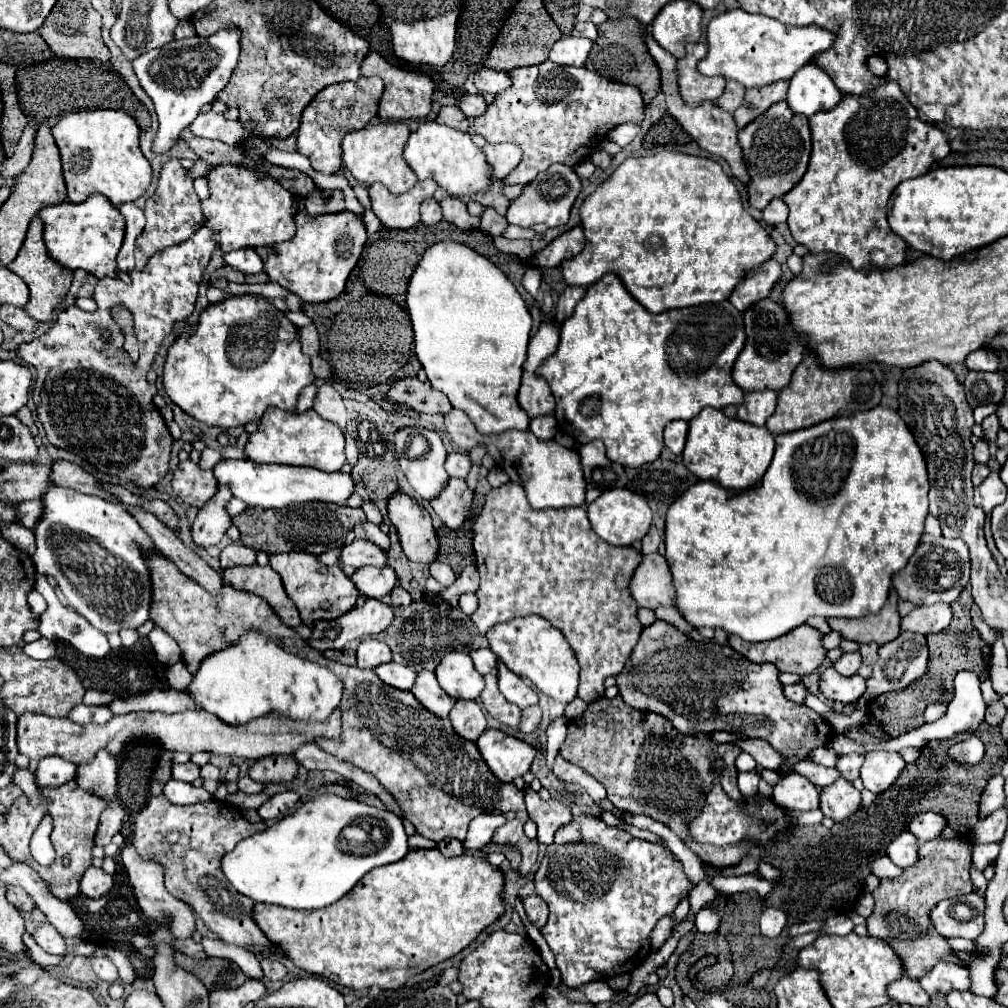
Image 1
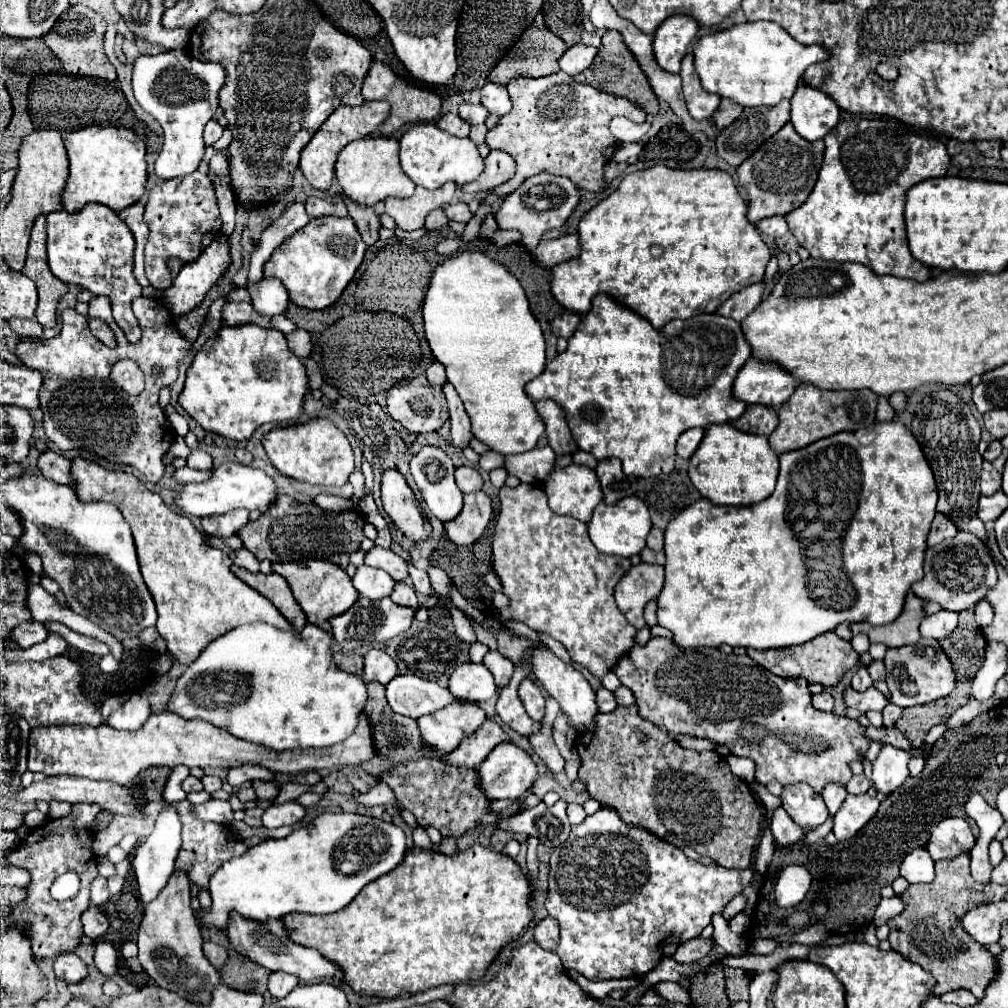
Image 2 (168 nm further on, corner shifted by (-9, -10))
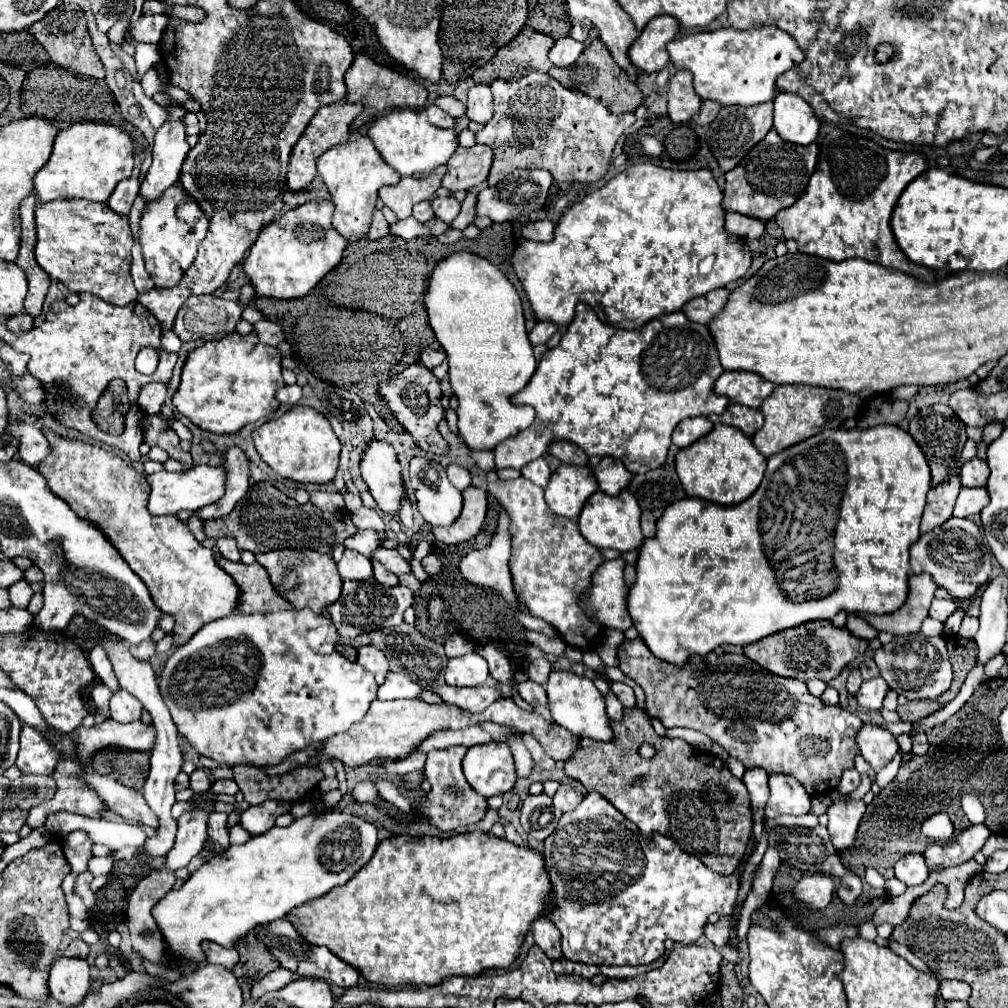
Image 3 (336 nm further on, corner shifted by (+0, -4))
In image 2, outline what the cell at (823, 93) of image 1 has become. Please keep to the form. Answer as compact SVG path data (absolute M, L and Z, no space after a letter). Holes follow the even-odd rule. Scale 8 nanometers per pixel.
M798 85L792 103L792 125L808 141L822 139L836 123L840 121L840 107L834 103L832 97L828 97L824 91L810 87L810 85Z

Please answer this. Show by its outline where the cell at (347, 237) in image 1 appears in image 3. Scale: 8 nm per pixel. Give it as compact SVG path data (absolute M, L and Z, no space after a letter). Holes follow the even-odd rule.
M307 201L295 209L283 211L259 231L257 241L251 245L243 261L243 271L257 295L275 299L303 297L333 269L333 265L341 261L347 239L341 239L341 235L333 231L331 217L333 205L329 201ZM297 235L307 235L307 241Z

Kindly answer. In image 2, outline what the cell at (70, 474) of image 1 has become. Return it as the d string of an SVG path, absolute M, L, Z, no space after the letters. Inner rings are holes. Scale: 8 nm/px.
M44 451L42 457L38 459L38 467L42 471L44 477L60 483L60 485L70 485L74 487L74 479L72 479L72 463L68 459L64 459L62 455L54 453L54 451Z

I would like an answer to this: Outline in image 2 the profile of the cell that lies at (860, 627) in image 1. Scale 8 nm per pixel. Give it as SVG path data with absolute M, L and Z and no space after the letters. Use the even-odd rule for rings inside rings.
M914 593L906 595L904 611L898 615L896 621L888 625L870 625L870 623L852 623L850 631L854 635L864 633L868 635L870 643L884 643L886 647L902 647L902 645L912 645L920 639L918 635L918 625L922 621L924 611L922 611L922 599L914 597Z

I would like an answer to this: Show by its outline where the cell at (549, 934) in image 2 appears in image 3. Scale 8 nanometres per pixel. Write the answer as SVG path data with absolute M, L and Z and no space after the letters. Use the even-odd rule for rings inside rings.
M541 917L535 921L533 925L533 937L535 943L543 949L543 953L549 959L561 959L561 933L557 927L553 927L553 923L547 917Z

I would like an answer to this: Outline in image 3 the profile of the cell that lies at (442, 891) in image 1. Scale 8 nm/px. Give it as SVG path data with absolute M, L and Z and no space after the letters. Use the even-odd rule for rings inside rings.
M471 831L447 839L437 839L437 837L411 837L411 835L399 835L385 839L377 845L373 857L349 883L341 887L333 887L327 895L317 897L297 909L293 909L287 919L293 923L293 927L299 931L301 937L307 939L311 945L325 945L331 953L335 953L339 959L345 963L353 963L353 967L361 967L361 973L365 975L367 981L385 985L385 987L395 987L395 985L439 985L443 979L453 977L453 975L479 975L489 969L509 969L511 963L519 957L521 945L525 941L527 931L531 929L533 921L539 919L541 915L547 915L549 905L547 897L549 891L553 891L553 885L549 881L549 873L545 869L545 859L543 853L531 847L519 847L507 839L495 837L493 833L485 831Z

